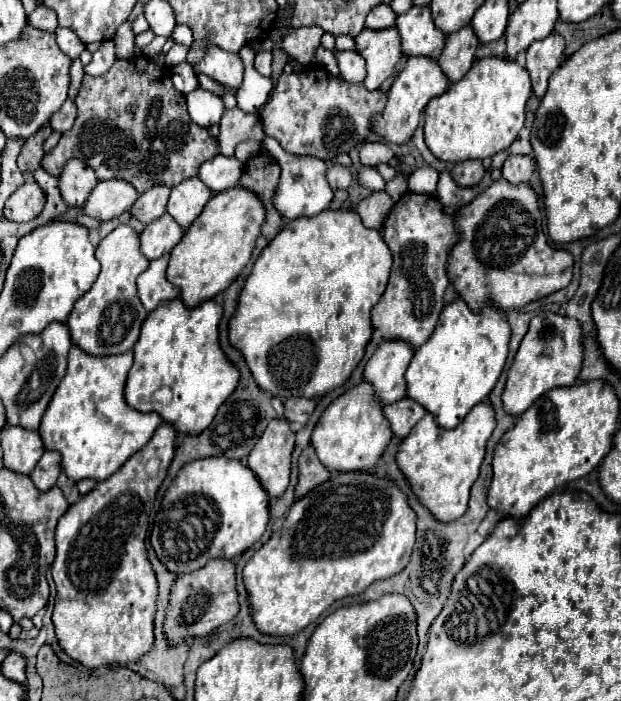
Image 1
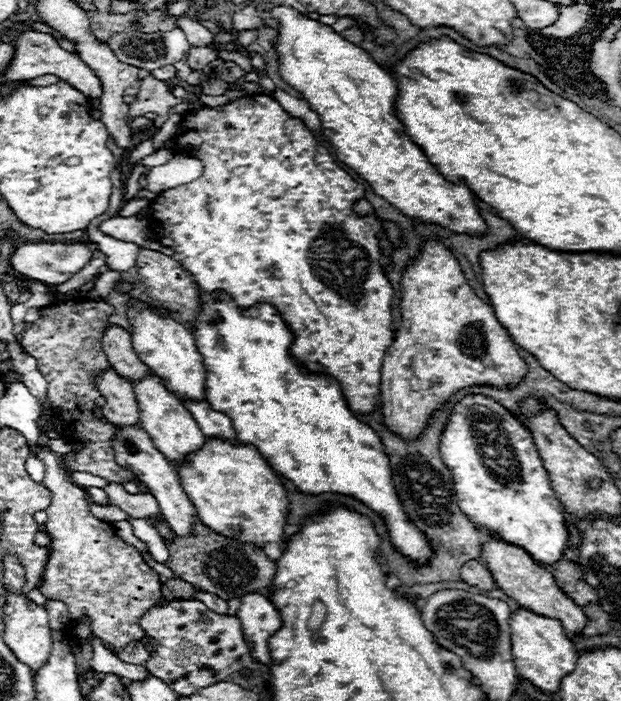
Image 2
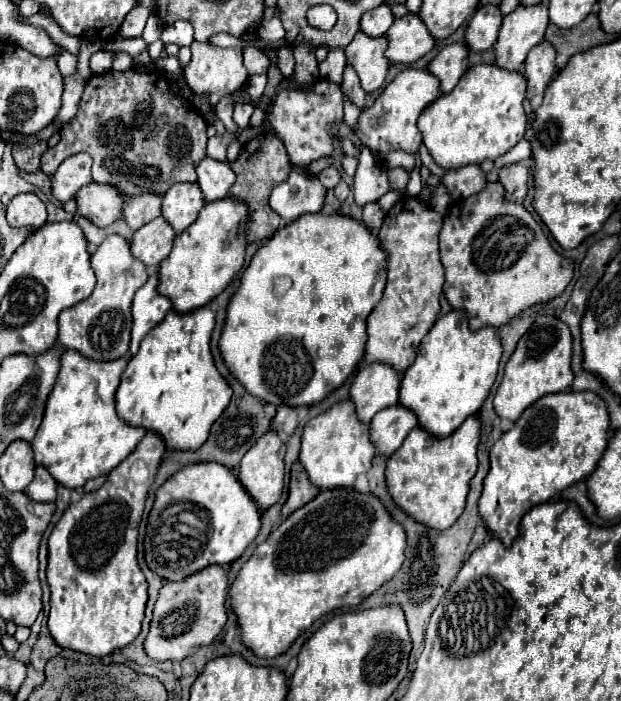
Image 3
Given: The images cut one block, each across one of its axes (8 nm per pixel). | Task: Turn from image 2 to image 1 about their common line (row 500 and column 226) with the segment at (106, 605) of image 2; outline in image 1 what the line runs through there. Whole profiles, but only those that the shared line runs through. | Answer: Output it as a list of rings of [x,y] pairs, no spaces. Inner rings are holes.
[[[208,44],[202,60],[194,66],[196,74],[206,74],[218,84],[222,84],[228,90],[238,90],[242,84],[244,64],[240,54],[232,54],[226,50],[220,50],[218,46]]]

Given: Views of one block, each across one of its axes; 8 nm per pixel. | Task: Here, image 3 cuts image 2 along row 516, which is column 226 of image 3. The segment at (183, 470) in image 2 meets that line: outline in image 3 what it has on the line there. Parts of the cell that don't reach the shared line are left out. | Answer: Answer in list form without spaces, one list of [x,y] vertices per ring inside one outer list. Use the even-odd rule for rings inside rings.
[[[224,198],[220,202],[208,202],[198,218],[174,238],[174,248],[164,262],[160,262],[158,270],[158,294],[166,296],[176,312],[190,312],[196,308],[206,306],[212,298],[216,298],[236,276],[236,272],[244,264],[244,206],[240,202],[232,202],[232,198]]]

